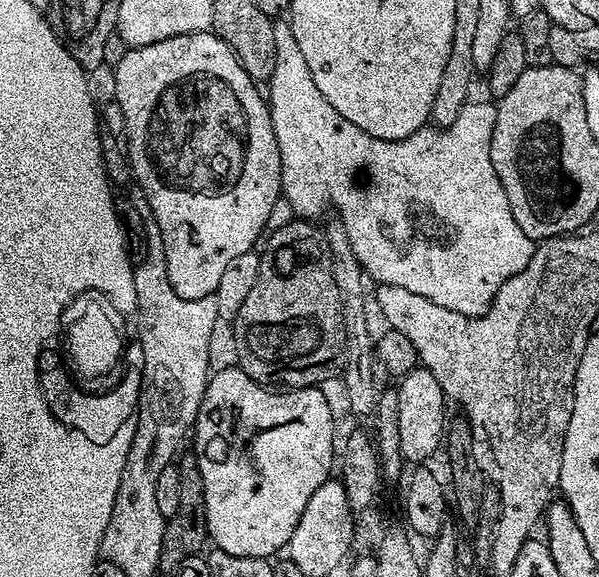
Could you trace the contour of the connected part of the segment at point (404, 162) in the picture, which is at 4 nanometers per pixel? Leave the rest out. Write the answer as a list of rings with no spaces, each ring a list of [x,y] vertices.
[[[278,22],[274,25],[276,38],[276,70],[272,70],[272,78],[268,82],[268,103],[270,117],[276,134],[276,142],[280,146],[282,159],[282,196],[290,203],[291,213],[302,218],[314,218],[318,208],[329,202],[332,207],[338,208],[337,219],[342,220],[344,229],[347,230],[348,242],[352,246],[352,254],[359,260],[359,265],[367,277],[378,284],[391,284],[400,286],[403,290],[412,290],[412,294],[420,294],[420,298],[428,298],[428,302],[436,302],[436,306],[444,306],[444,310],[456,310],[456,314],[465,316],[483,316],[486,309],[494,301],[495,294],[509,276],[520,274],[528,266],[536,244],[520,230],[516,218],[512,218],[512,210],[508,206],[508,194],[504,194],[504,186],[500,186],[500,178],[496,178],[496,169],[492,167],[492,130],[496,126],[496,107],[491,104],[474,104],[467,102],[462,107],[460,114],[456,114],[456,122],[452,126],[440,128],[427,126],[416,130],[408,138],[399,140],[385,140],[372,138],[372,134],[364,134],[360,126],[352,126],[344,114],[336,114],[332,102],[316,90],[316,82],[312,82],[312,70],[308,70],[308,62],[304,62],[304,54],[300,45],[292,34],[289,23]]]

